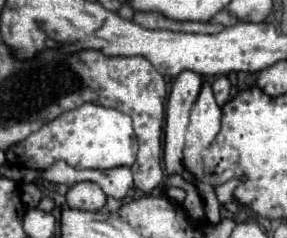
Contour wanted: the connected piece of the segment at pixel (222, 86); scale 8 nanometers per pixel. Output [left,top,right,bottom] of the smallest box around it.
[212,75,230,107]

